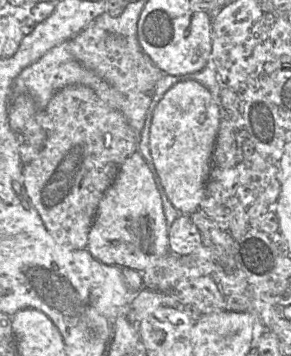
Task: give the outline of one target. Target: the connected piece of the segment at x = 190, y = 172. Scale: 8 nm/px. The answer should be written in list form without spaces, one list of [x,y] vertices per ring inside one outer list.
[[[195,80],[175,83],[157,104],[150,128],[150,151],[166,195],[180,214],[199,210],[213,166],[221,122],[219,107],[209,90]]]

